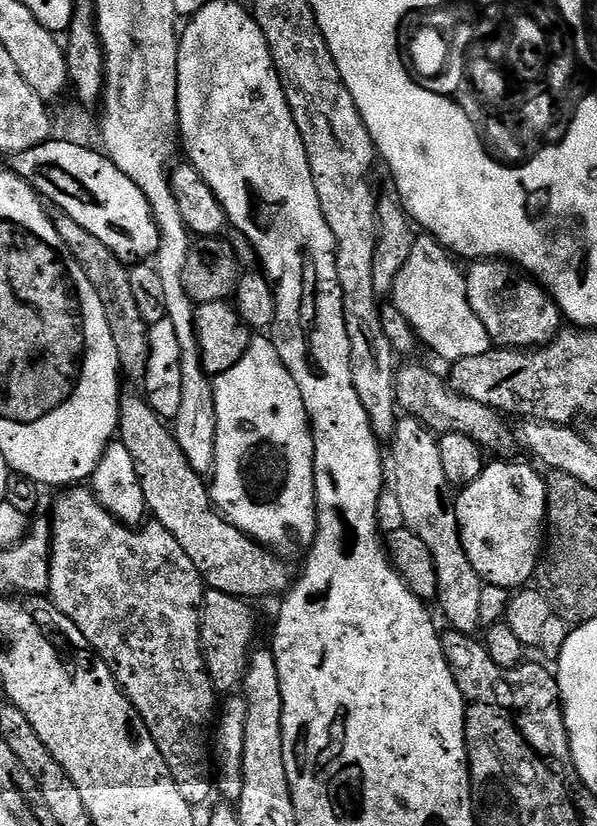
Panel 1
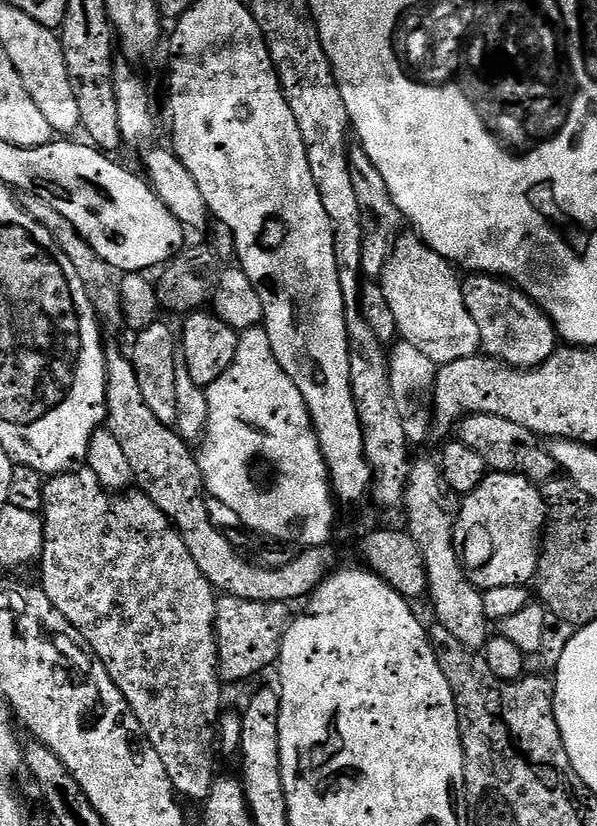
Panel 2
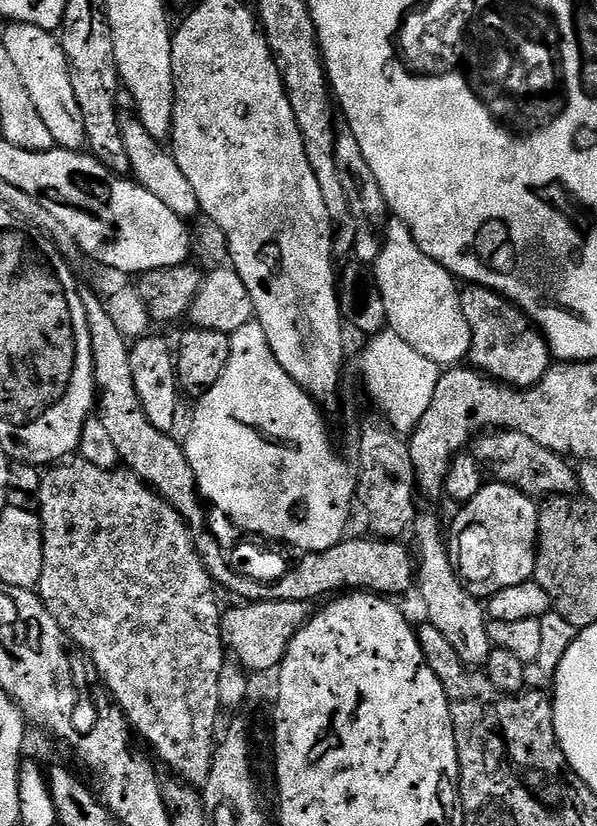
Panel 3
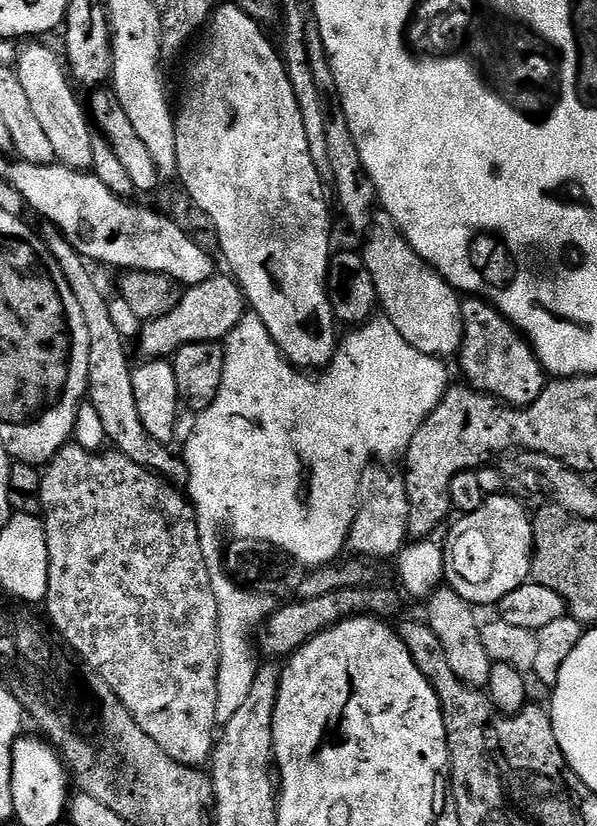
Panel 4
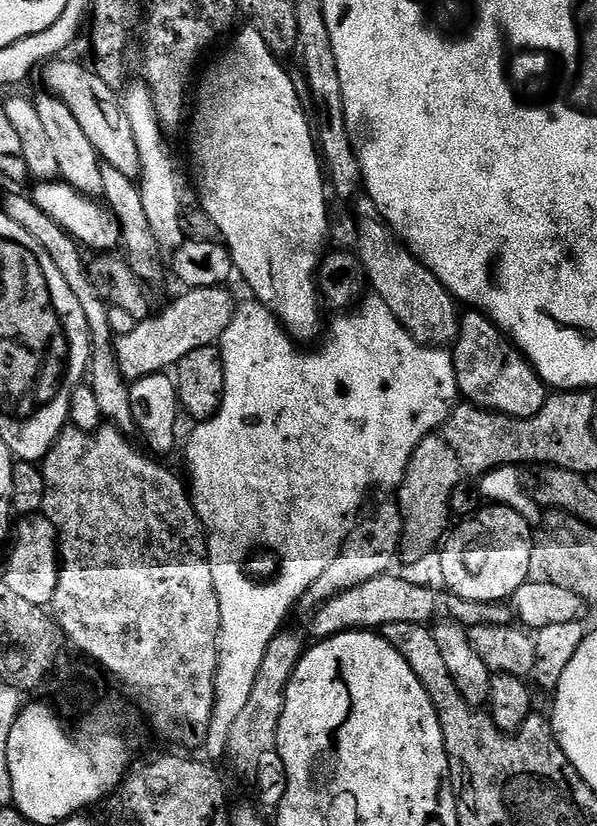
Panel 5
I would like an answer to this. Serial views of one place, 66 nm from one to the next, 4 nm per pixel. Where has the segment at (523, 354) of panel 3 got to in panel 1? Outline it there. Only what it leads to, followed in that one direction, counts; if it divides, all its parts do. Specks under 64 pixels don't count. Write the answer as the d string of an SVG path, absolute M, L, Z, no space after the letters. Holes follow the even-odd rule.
M477 260L469 263L464 277L466 298L490 334L493 345L502 348L539 348L562 330L562 313L551 294L531 276L507 260Z

